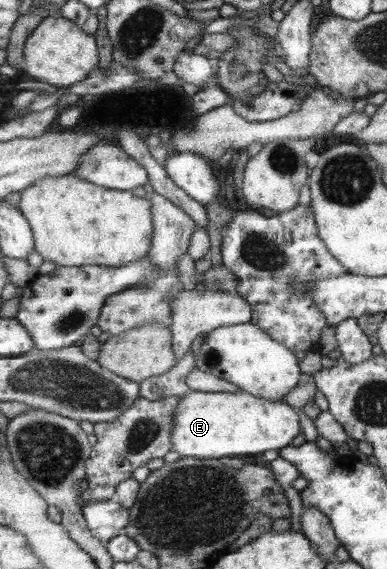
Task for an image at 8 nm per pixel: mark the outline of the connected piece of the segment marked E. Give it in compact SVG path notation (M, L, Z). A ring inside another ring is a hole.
M189 391L177 403L170 439L173 451L182 457L261 456L268 450L289 447L301 429L293 406L285 401L273 402L245 392Z

